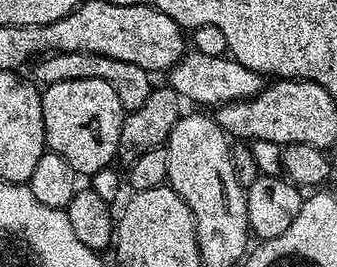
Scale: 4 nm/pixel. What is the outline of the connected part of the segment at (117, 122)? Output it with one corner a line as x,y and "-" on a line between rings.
74,78
74,82
49,84
40,101
47,151
66,158
84,178
92,177
116,160
118,134
122,134
126,113
110,82
102,82
102,78

